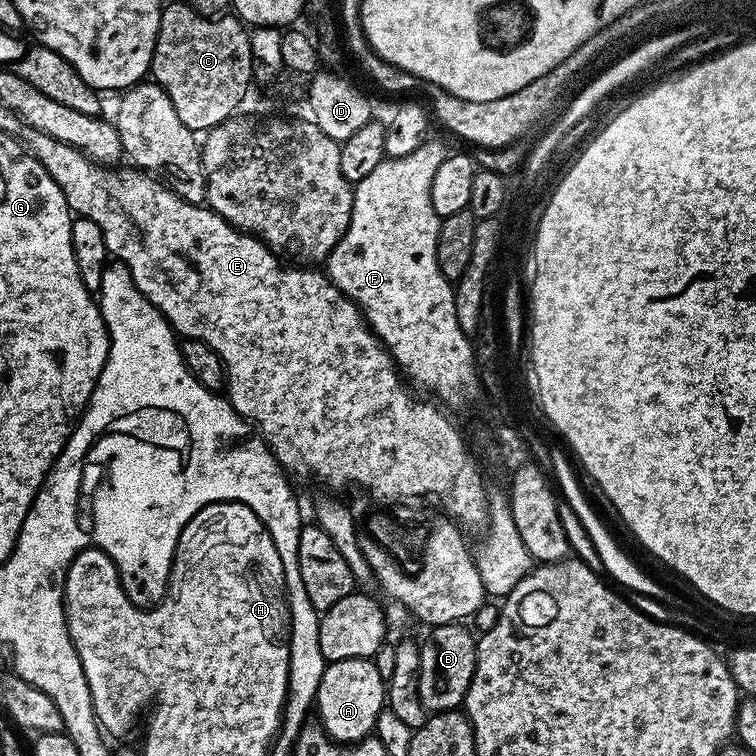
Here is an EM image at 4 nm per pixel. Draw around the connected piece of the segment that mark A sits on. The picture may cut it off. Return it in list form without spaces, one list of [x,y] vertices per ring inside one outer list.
[[[362,656],[334,660],[315,681],[318,723],[333,740],[345,746],[367,741],[373,735],[378,714],[385,711],[386,676],[376,669],[376,662]]]

